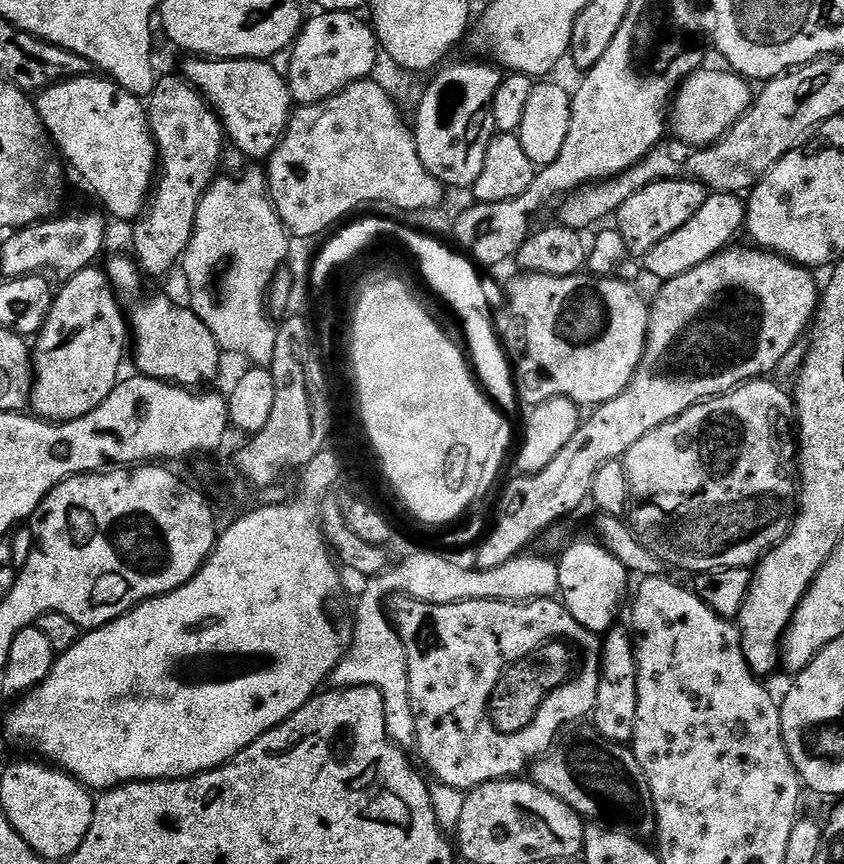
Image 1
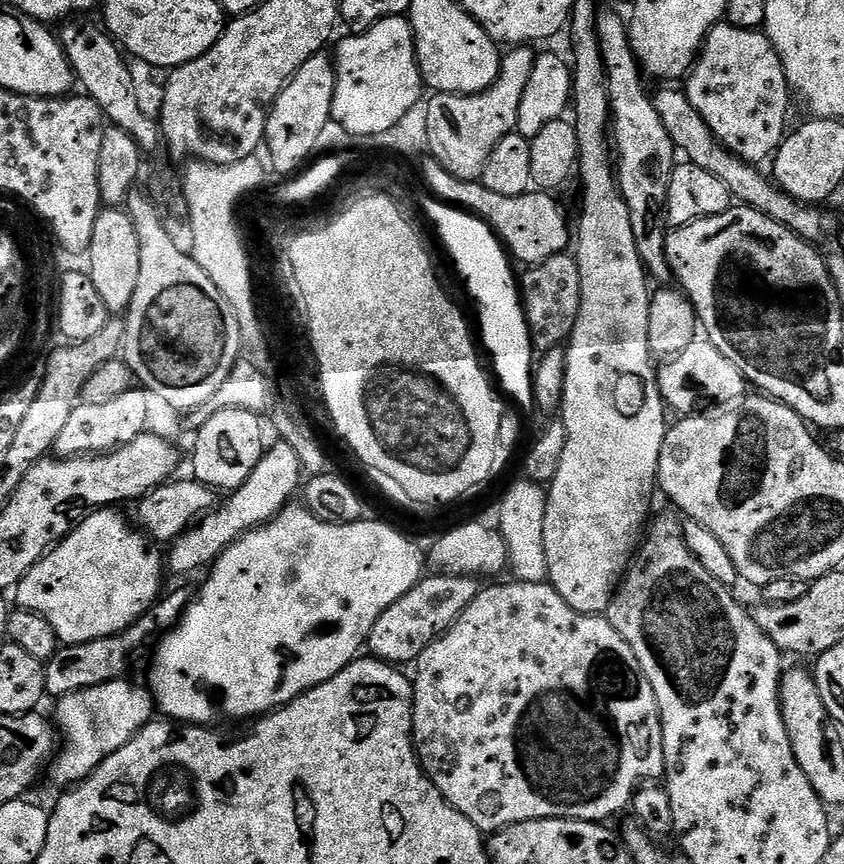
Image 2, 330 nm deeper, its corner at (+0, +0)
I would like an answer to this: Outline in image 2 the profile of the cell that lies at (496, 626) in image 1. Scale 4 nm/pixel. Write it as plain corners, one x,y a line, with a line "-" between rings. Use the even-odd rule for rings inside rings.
511,583
496,584
493,588
481,587
474,602
464,608
447,632
426,646
426,650
422,650
420,657
414,661
412,742
416,746
420,766
436,789
484,834
500,832
518,822
542,818
607,821
607,816
616,816
631,805
632,796
642,782
651,781
648,780
651,776
663,777
662,722
658,702
654,698
654,686
650,686
638,658
634,658
634,650
630,650
622,634
618,634
603,615
588,616
574,610
551,583

